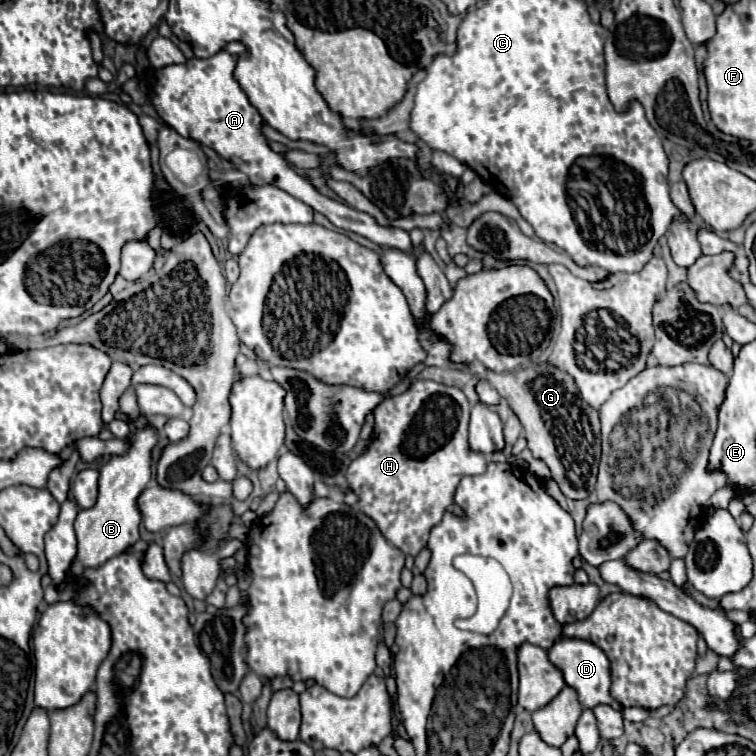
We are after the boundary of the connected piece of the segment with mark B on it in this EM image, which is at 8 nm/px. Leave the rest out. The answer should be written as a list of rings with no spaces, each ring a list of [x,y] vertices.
[[[146,427],[134,433],[134,443],[126,455],[112,457],[102,469],[100,469],[100,479],[98,479],[98,501],[90,509],[80,509],[74,527],[76,527],[76,537],[78,537],[78,553],[70,565],[68,571],[68,581],[56,585],[58,591],[64,591],[72,579],[78,579],[84,569],[94,569],[104,565],[108,559],[120,555],[126,547],[134,545],[140,535],[138,535],[138,525],[142,521],[142,515],[138,511],[136,499],[144,491],[146,483],[152,477],[150,471],[150,451],[156,445],[156,429]]]

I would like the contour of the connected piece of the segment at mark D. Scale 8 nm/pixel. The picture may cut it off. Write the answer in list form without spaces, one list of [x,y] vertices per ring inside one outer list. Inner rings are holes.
[[[560,637],[548,649],[548,657],[564,673],[566,685],[570,685],[578,691],[582,707],[594,709],[596,705],[606,703],[606,705],[612,705],[618,711],[623,710],[623,707],[610,697],[610,663],[608,663],[606,653],[602,653],[602,649],[598,649],[598,645],[594,645],[590,641],[582,641],[582,639]]]

